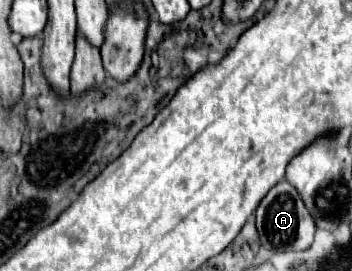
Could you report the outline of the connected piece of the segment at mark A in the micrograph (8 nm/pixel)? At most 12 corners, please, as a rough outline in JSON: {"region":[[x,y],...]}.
{"region":[[282,180],[260,200],[256,228],[268,250],[308,250],[316,222]]}

